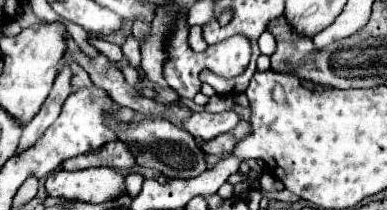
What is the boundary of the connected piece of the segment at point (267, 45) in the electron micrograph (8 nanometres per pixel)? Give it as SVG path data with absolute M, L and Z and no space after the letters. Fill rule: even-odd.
M268 31L262 33L262 37L258 39L258 45L260 45L262 55L272 55L276 51L276 41L274 41L272 33L268 33Z

